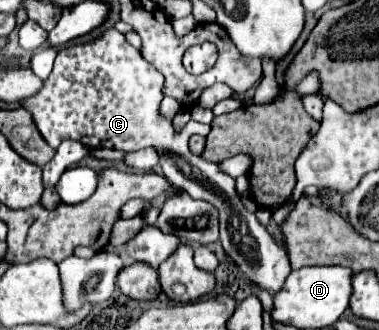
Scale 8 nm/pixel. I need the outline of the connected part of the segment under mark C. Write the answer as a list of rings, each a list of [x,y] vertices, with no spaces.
[[[104,32],[92,42],[60,50],[50,78],[44,80],[44,88],[36,96],[22,100],[22,106],[32,112],[40,134],[52,148],[62,140],[78,140],[88,148],[112,148],[124,152],[154,146],[160,152],[164,176],[172,184],[184,188],[192,198],[208,200],[218,206],[222,216],[220,242],[246,280],[278,292],[292,270],[284,248],[264,226],[260,226],[254,214],[242,208],[234,180],[220,172],[218,164],[206,162],[188,150],[188,138],[192,134],[207,135],[210,126],[192,120],[192,126],[184,126],[180,134],[174,134],[172,122],[158,116],[160,100],[162,74],[142,60],[140,52],[130,46],[120,32]]]

